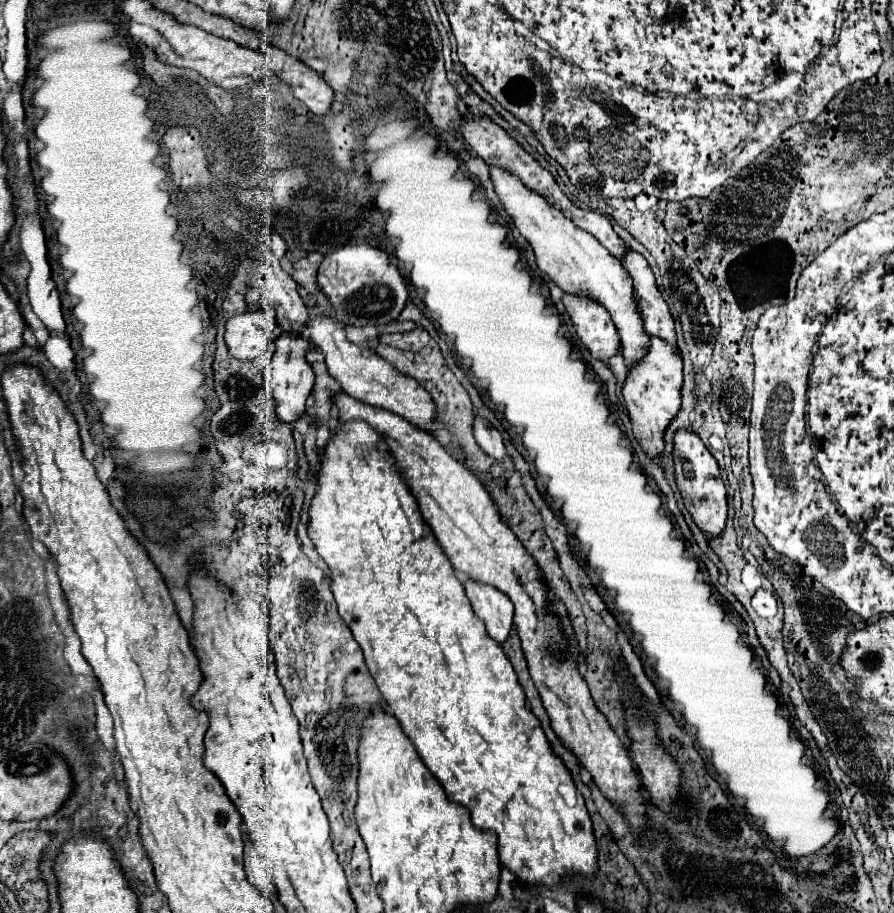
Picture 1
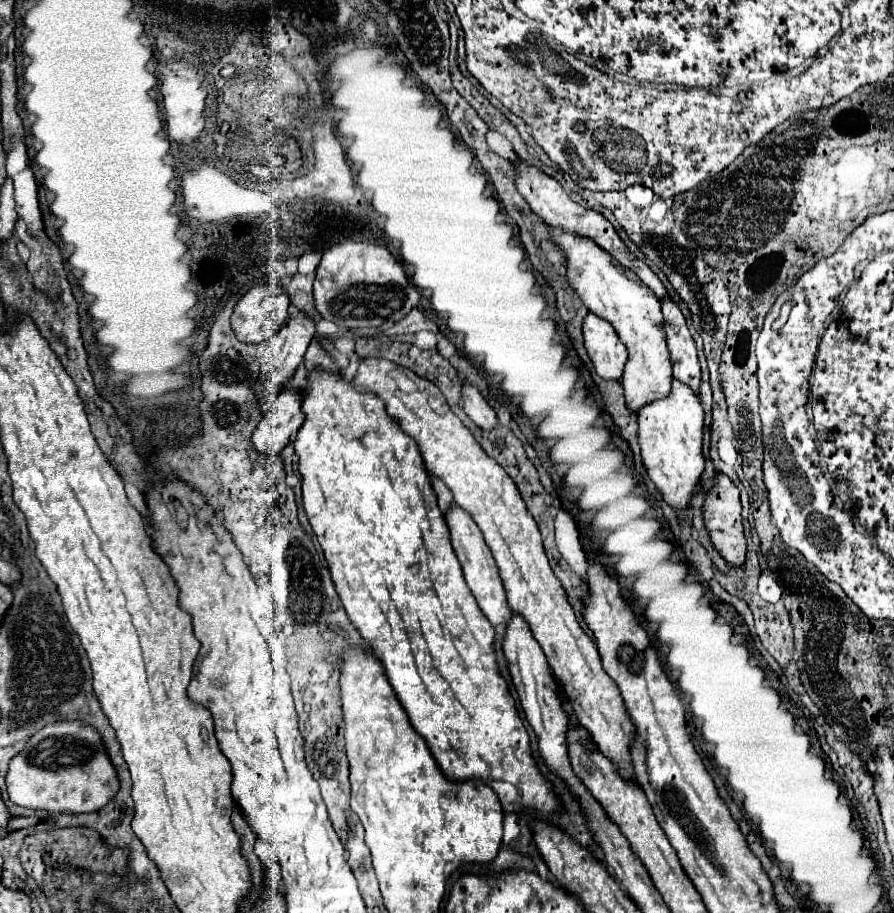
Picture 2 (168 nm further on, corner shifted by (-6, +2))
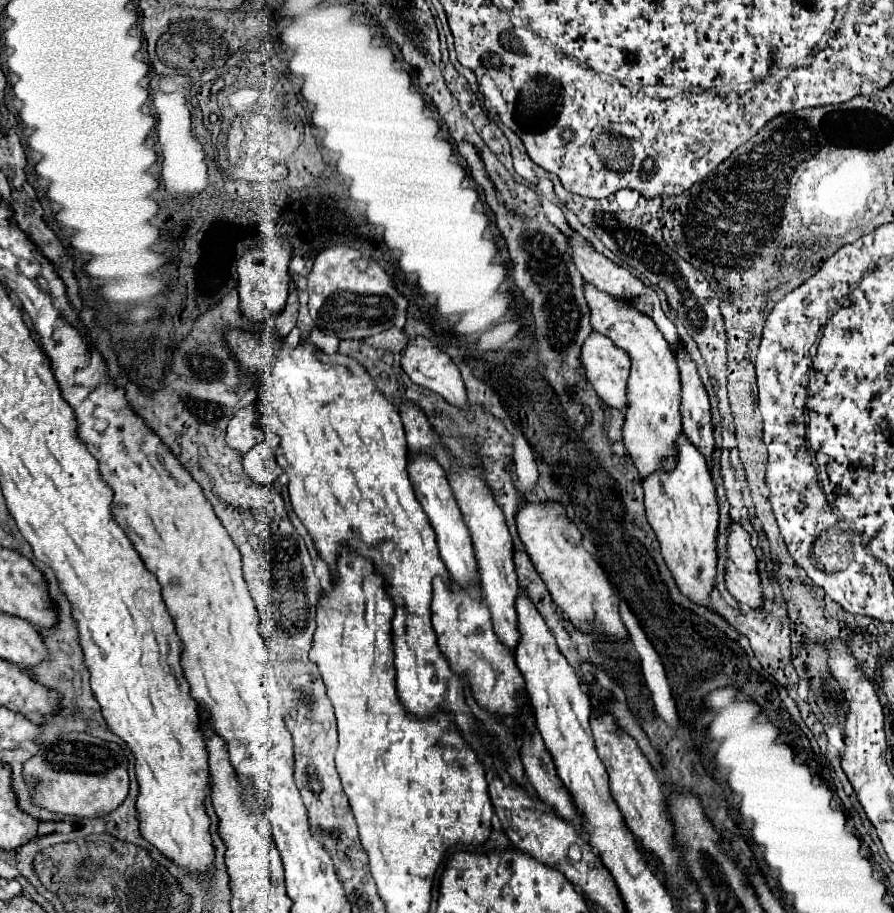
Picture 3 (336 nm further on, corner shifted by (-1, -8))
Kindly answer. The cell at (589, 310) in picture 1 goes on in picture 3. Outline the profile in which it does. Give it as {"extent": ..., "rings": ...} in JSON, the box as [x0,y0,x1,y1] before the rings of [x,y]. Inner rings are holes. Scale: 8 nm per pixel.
{"extent":[581,333,629,409],"rings":[[[591,333],[581,349],[581,363],[587,379],[601,399],[615,409],[627,405],[625,387],[629,377],[629,355],[611,343],[609,337]]]}

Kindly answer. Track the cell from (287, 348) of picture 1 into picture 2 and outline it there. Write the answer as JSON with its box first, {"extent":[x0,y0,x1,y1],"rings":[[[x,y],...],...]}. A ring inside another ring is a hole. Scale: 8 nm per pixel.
{"extent":[252,389,304,455],"rings":[[[282,389],[276,403],[262,415],[262,421],[252,433],[252,443],[258,453],[280,455],[290,443],[290,437],[300,429],[304,417],[300,409],[300,391]]]}

